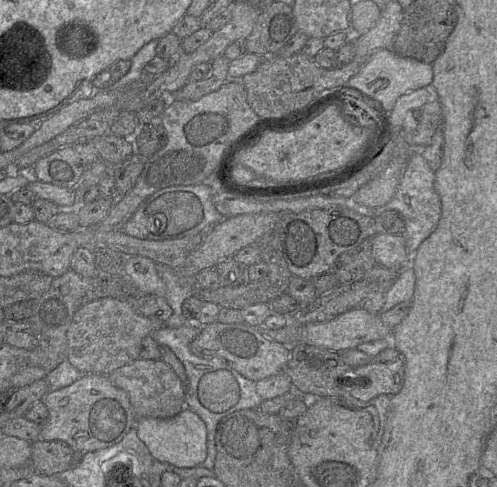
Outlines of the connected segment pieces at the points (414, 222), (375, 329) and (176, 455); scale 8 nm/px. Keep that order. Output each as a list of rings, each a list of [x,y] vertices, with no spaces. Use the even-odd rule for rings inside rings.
[[[414,152],[406,163],[394,197],[383,207],[374,208],[376,217],[386,210],[397,211],[402,216],[404,221],[402,236],[411,257],[420,244],[433,233],[440,219],[441,202],[434,188],[434,180],[433,169],[421,153]]]
[[[360,306],[348,310],[332,320],[303,325],[300,342],[340,353],[347,349],[356,348],[365,342],[384,339],[390,333],[392,330],[382,322],[380,314],[371,314]]]
[[[189,407],[172,418],[147,418],[137,420],[137,435],[154,459],[178,468],[200,466],[207,456],[207,430],[203,420]]]

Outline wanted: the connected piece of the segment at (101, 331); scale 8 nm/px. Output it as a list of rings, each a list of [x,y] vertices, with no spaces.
[[[113,297],[92,299],[77,310],[67,331],[66,360],[83,374],[109,376],[116,369],[139,359],[142,340],[164,324],[138,314],[126,299]]]

